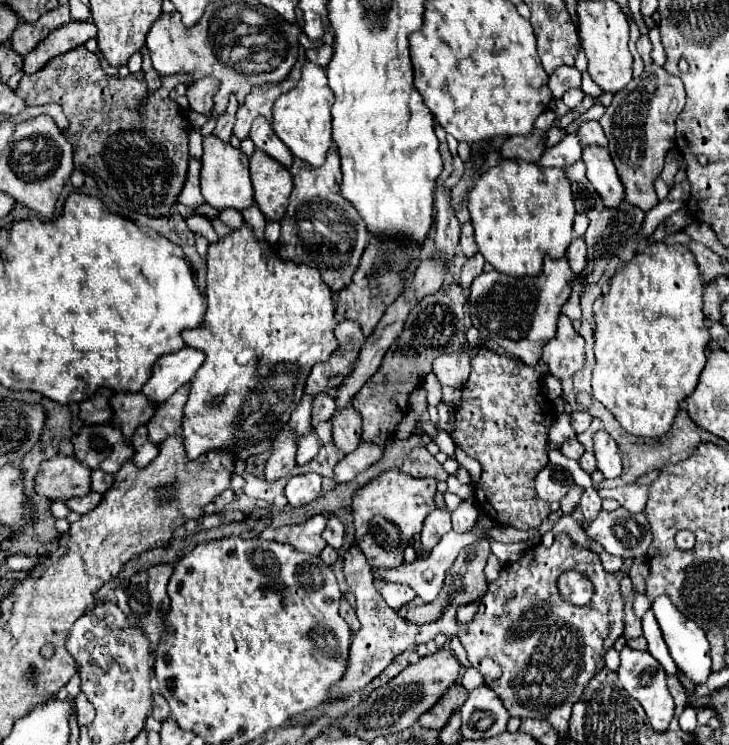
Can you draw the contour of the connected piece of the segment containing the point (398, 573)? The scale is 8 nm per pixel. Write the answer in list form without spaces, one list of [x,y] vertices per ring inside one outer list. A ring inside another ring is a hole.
[[[482,514],[470,534],[458,534],[458,532],[448,532],[448,534],[444,534],[442,540],[434,546],[434,552],[430,554],[428,560],[416,560],[416,562],[412,562],[412,564],[402,564],[400,568],[394,568],[394,570],[372,568],[372,574],[378,576],[378,578],[384,578],[386,582],[404,582],[404,584],[410,584],[410,586],[414,588],[414,592],[416,592],[424,602],[432,602],[432,600],[438,598],[438,594],[440,594],[440,590],[442,590],[442,586],[444,586],[446,570],[452,566],[452,562],[456,560],[458,552],[460,552],[464,546],[468,546],[468,544],[480,540],[480,538],[482,538],[482,532],[484,532],[484,530],[490,530],[492,526],[494,526],[494,522]]]

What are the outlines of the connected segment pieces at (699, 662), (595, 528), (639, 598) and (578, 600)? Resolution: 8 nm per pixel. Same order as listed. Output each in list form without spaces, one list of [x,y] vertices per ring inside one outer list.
[[[660,596],[654,600],[652,604],[652,610],[656,614],[656,620],[660,624],[660,630],[664,634],[664,642],[674,658],[674,662],[678,664],[678,668],[696,684],[704,684],[708,680],[708,676],[712,674],[712,660],[710,660],[710,644],[708,644],[708,638],[704,634],[704,630],[690,618],[686,618],[680,610],[676,610],[676,606],[670,602],[670,598],[666,596]]]
[[[622,506],[612,512],[600,510],[596,520],[588,522],[584,532],[592,540],[602,544],[608,554],[622,558],[646,556],[652,542],[650,522],[646,514],[630,514]]]
[[[636,592],[636,596],[634,596],[634,602],[632,602],[632,610],[634,610],[634,614],[638,616],[638,618],[642,618],[644,616],[644,612],[650,608],[650,602],[648,602],[648,598],[644,596],[644,594],[640,594],[640,592]]]
[[[564,572],[558,578],[558,590],[564,602],[574,606],[588,606],[594,596],[594,584],[586,574],[580,572]]]

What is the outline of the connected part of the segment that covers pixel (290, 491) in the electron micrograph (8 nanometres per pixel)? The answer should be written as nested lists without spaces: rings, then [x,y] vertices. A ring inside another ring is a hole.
[[[300,474],[292,476],[284,488],[286,498],[292,506],[304,506],[310,504],[320,496],[320,482],[322,478],[318,474]]]

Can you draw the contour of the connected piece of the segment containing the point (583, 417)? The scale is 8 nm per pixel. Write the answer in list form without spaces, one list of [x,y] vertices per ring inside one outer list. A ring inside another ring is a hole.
[[[572,412],[570,414],[570,422],[572,422],[572,428],[576,434],[584,432],[590,426],[590,420],[592,420],[592,416],[586,412]]]

